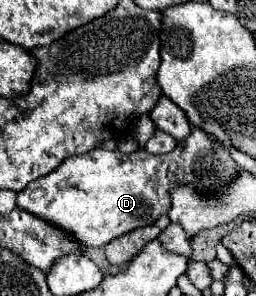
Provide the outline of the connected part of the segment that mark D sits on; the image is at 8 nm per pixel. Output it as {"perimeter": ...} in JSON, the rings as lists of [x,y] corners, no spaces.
{"perimeter":[[[193,128],[185,140],[177,142],[175,150],[163,156],[151,156],[145,150],[121,154],[103,148],[71,156],[47,176],[27,184],[17,194],[17,206],[67,230],[83,248],[101,248],[135,228],[155,224],[159,216],[167,214],[171,208],[169,190],[191,186],[199,194],[215,196],[219,188],[237,178],[237,172],[239,166],[231,154],[209,134]]]}

